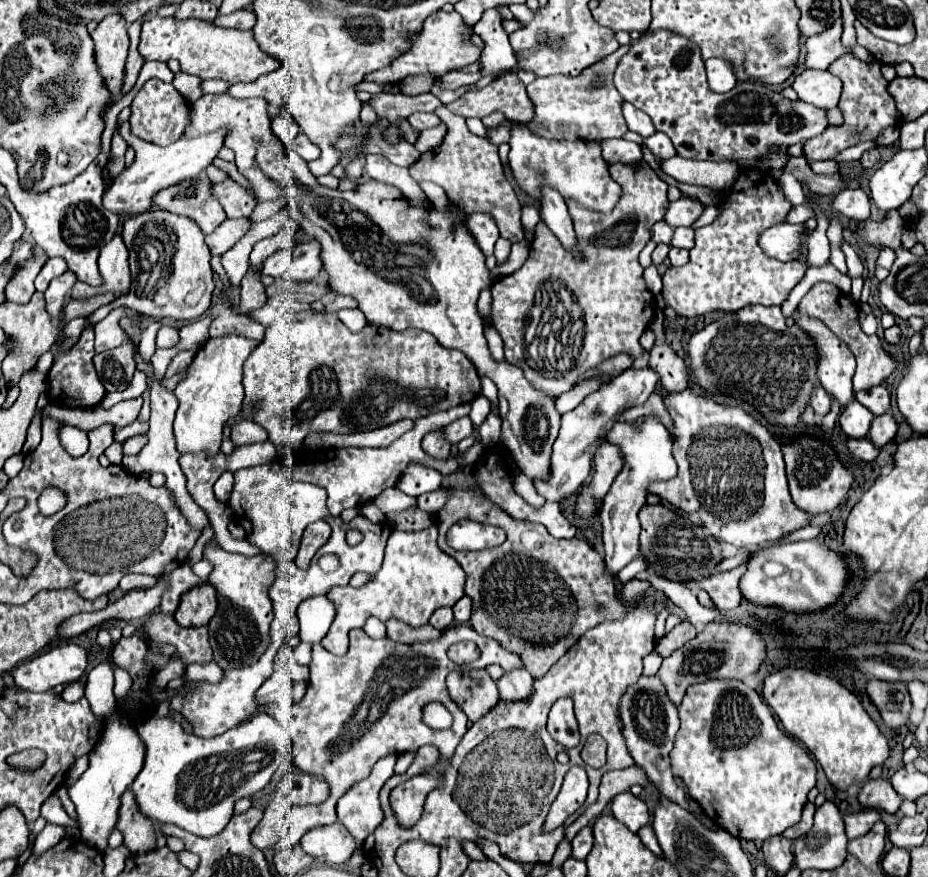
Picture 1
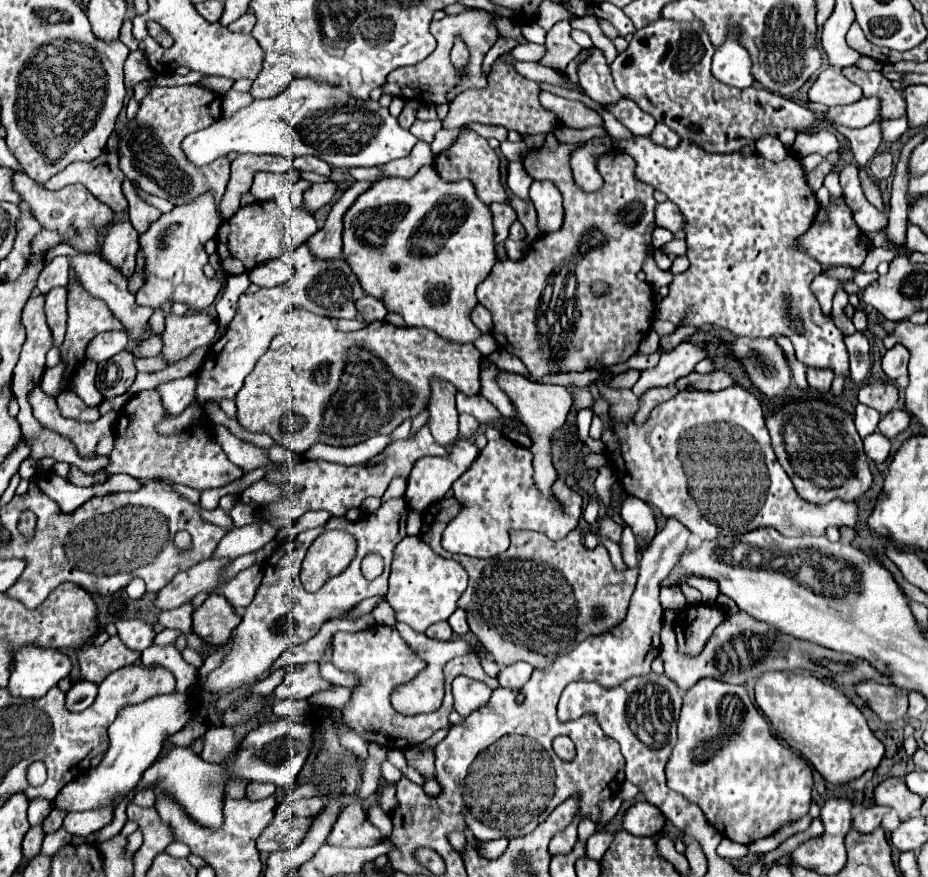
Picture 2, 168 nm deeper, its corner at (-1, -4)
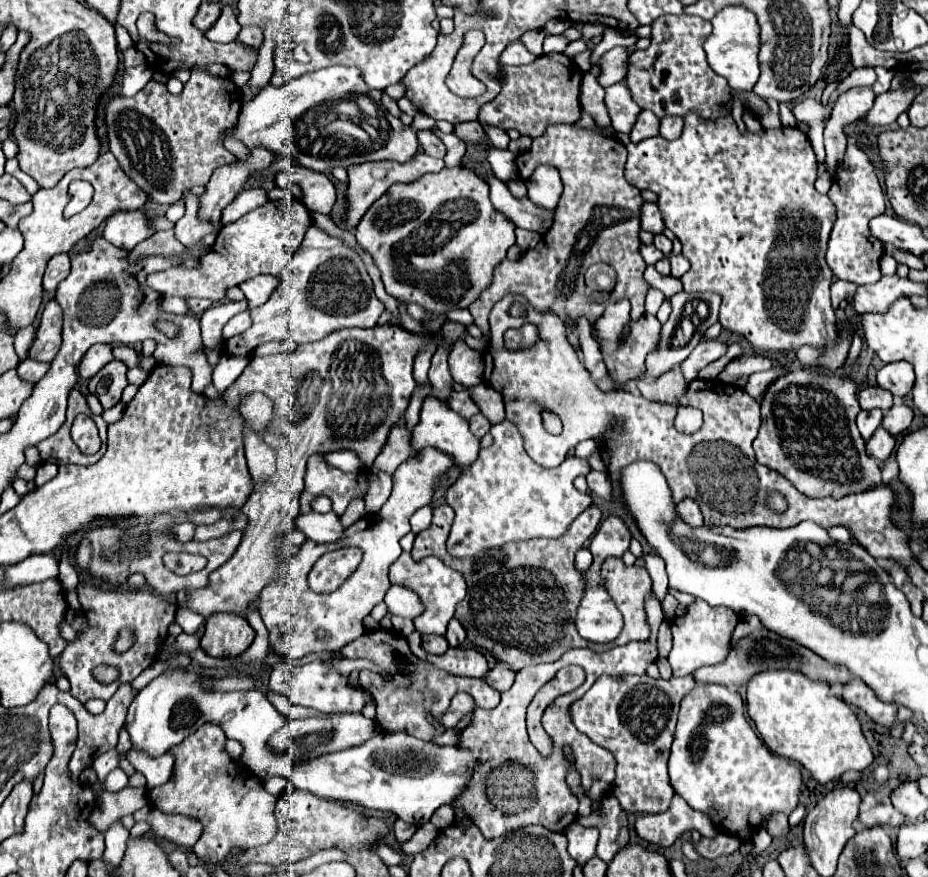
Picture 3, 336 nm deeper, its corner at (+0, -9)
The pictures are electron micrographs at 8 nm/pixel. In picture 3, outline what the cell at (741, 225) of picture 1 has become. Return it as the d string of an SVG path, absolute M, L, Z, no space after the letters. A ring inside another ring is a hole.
M686 113L686 123L684 131L678 139L666 141L662 137L650 137L640 143L628 143L628 161L626 161L626 171L624 177L630 185L638 189L650 189L658 195L658 207L664 219L664 225L680 239L682 243L682 255L692 263L690 271L682 275L684 291L714 291L722 295L722 307L720 307L720 323L734 331L740 333L744 339L748 339L754 347L762 351L794 351L802 345L830 345L836 341L838 329L836 329L836 319L834 319L834 309L830 305L830 283L832 283L832 271L826 265L826 245L830 239L830 229L834 225L836 217L836 207L828 199L828 195L820 195L814 189L816 181L816 171L818 171L818 161L814 155L814 149L808 141L808 137L796 129L796 127L780 127L780 129L762 129L758 133L740 133L734 117L718 117L718 121L702 121L698 113Z

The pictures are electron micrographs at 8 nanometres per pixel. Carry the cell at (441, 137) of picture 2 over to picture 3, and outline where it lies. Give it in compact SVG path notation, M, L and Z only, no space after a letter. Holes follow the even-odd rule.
M478 121L456 125L456 131L454 131L454 133L456 133L460 139L464 139L464 141L474 141L474 143L478 143L478 141L486 141L484 129L482 129L482 125L480 125Z

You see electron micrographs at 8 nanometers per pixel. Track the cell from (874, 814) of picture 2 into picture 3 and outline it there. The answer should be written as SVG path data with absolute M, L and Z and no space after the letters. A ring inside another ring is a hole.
M886 807L870 809L870 811L866 811L866 813L860 813L860 821L862 821L866 827L884 825L884 823L890 823L890 825L892 825L892 809L886 809Z

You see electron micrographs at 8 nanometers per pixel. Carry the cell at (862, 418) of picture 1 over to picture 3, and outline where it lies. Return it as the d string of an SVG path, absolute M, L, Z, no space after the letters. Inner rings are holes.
M872 409L872 411L860 411L858 413L858 429L864 437L864 441L868 441L872 437L872 433L880 427L880 421L882 421L882 411L880 409Z

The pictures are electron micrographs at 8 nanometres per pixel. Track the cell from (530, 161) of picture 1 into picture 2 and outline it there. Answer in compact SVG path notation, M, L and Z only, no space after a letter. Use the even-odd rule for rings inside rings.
M593 138L583 144L579 144L569 154L569 166L575 178L575 184L583 192L597 192L597 188L603 188L603 176L599 176L597 170L597 158L603 156L613 148L613 142Z

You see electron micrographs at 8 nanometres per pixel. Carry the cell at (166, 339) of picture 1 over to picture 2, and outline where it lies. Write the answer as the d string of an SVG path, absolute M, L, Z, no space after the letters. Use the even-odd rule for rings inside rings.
M151 334L149 338L145 338L137 348L135 346L127 346L127 350L131 350L135 356L157 356L161 354L161 348L163 348L163 340L161 340L161 334Z

